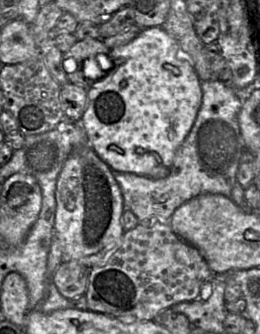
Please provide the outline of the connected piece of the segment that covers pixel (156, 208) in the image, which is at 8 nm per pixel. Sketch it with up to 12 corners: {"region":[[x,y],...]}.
{"region":[[201,82],[167,177],[113,171],[140,224],[202,194],[230,198],[244,150],[240,92]]}

